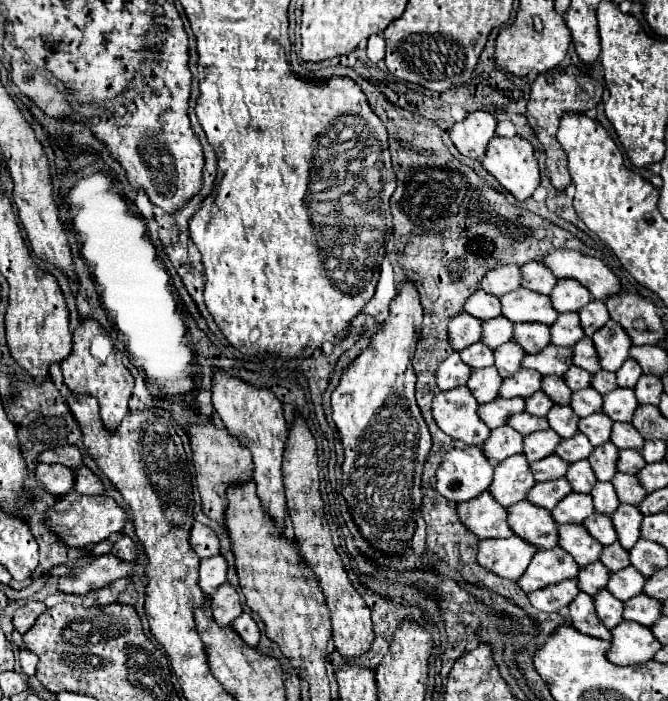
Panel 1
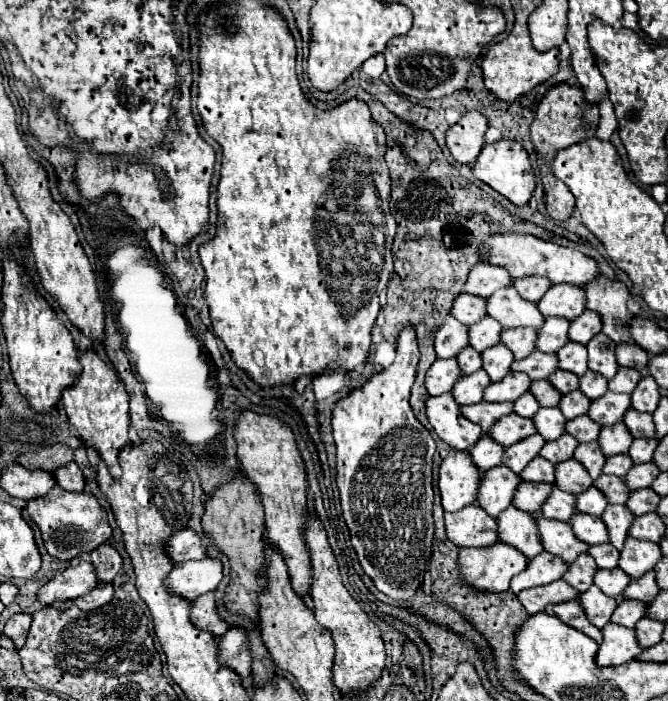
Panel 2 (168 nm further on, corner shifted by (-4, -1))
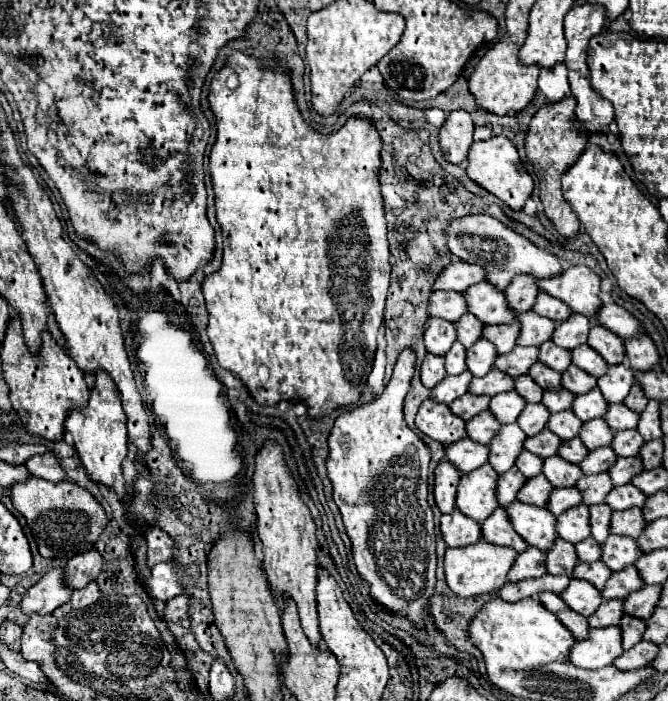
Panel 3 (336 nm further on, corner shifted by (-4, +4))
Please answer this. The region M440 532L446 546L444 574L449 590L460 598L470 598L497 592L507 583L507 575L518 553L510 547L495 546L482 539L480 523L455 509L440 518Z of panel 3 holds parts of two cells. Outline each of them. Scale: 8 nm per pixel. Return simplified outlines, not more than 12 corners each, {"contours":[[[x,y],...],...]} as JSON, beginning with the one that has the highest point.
{"contours":[[[457,509],[441,516],[448,547],[482,539],[480,523]],[[481,539],[448,547],[444,574],[460,598],[497,592],[518,553]]]}

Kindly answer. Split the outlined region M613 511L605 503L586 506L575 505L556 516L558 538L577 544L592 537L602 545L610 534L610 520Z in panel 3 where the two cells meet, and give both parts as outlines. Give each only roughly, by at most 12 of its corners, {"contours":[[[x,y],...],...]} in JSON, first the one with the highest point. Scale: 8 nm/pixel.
{"contours":[[[605,503],[589,507],[591,537],[602,545],[613,511]],[[589,506],[556,518],[558,538],[577,544],[591,537]]]}

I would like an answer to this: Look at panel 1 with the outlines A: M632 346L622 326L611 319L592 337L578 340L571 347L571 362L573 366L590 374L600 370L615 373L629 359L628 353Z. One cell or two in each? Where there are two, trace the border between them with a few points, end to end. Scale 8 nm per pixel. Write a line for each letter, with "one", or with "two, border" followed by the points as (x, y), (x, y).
A: two, border (591, 337), (598, 366), (601, 369)

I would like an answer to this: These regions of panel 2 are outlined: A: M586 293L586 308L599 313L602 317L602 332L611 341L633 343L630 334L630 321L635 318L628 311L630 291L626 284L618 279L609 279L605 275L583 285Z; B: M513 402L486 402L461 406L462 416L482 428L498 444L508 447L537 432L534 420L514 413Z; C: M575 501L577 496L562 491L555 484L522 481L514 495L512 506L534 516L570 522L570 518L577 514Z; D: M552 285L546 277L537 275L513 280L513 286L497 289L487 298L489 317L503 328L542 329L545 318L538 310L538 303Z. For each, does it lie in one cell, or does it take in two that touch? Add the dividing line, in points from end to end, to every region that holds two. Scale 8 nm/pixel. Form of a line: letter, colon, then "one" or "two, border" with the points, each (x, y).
A: one
B: two, border (513, 412), (511, 411), (501, 416), (490, 427), (489, 433)
C: two, border (555, 486), (541, 505), (540, 514)
D: two, border (514, 286), (524, 298), (537, 304)

